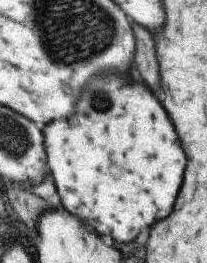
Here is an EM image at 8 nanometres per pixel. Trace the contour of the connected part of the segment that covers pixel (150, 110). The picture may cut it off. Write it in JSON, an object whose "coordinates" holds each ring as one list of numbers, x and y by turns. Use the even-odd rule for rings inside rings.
{"coordinates":[[110,72,98,76,98,80,94,80,86,92,82,92,78,116,74,116,74,120,48,124,45,134,49,168,54,176,59,203,72,214,80,216,82,222,86,222,86,226,98,234,108,234,116,242,130,242,142,228,168,216,172,210,182,182,184,154,172,122,156,96,130,76,116,76]]}

